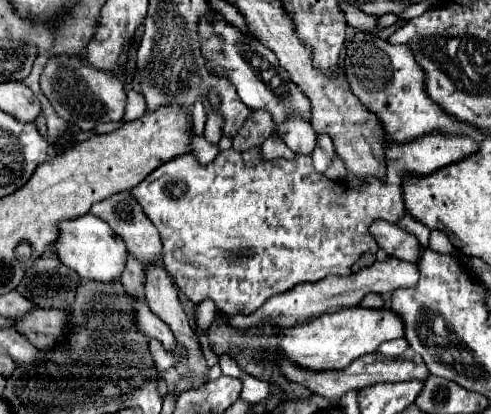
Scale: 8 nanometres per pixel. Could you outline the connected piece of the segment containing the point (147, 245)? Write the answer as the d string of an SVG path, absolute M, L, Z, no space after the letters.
M116 193L114 197L108 197L100 203L94 203L92 209L90 209L92 215L100 217L102 221L106 221L114 233L118 237L124 239L128 251L134 255L136 261L140 261L142 265L156 265L162 261L162 241L160 241L160 235L158 235L158 229L154 227L154 223L144 215L142 207L138 205L138 201L128 193Z

